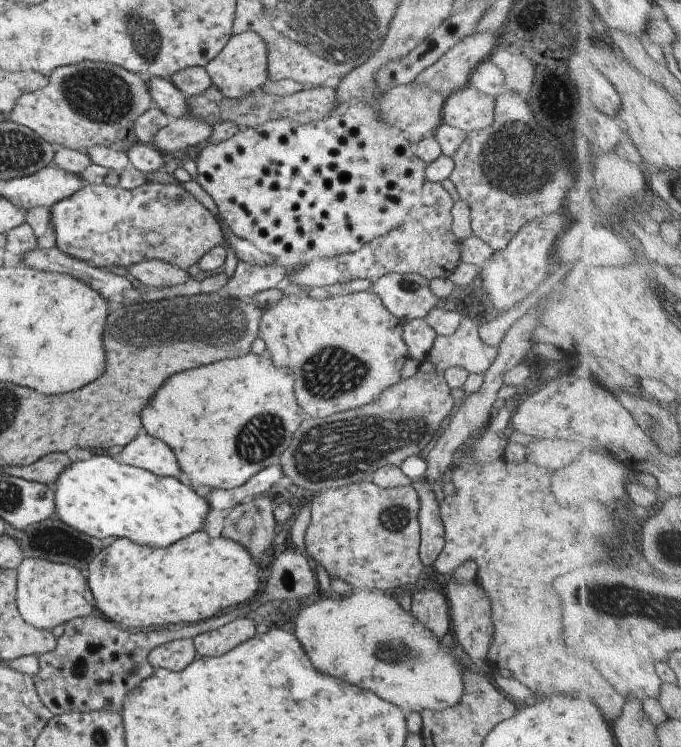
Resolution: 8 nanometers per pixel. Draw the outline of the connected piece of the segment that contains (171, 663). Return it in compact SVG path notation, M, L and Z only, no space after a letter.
M173 639L151 649L146 659L153 668L179 671L197 656L192 639Z

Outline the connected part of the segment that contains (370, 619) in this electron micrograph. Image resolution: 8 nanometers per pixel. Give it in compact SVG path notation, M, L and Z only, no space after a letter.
M353 591L347 598L339 598L333 600L328 595L321 595L321 599L318 602L313 603L305 608L303 608L295 622L294 622L294 631L295 638L299 640L303 652L307 654L307 658L311 660L311 664L315 666L315 670L319 672L325 672L325 674L331 674L347 684L355 684L357 688L365 688L373 694L377 694L379 698L395 704L397 708L401 708L401 712L408 714L410 711L421 712L426 710L441 710L448 709L450 706L453 706L455 703L458 703L459 697L462 695L462 664L465 663L465 660L459 658L460 650L454 645L454 642L448 636L446 639L435 639L434 636L410 613L407 614L405 610L402 610L401 606L396 597L387 596L385 594L373 592L373 591Z

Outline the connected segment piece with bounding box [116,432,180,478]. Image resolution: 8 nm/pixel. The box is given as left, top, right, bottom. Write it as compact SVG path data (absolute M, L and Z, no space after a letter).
M143 432L127 442L117 454L117 460L123 464L145 469L154 475L178 478L180 470L171 450L161 440Z

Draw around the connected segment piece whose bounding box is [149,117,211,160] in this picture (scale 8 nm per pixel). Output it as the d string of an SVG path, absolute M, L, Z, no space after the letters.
M193 118L170 119L157 132L151 145L165 156L175 160L189 146L201 144L211 134L211 125Z

